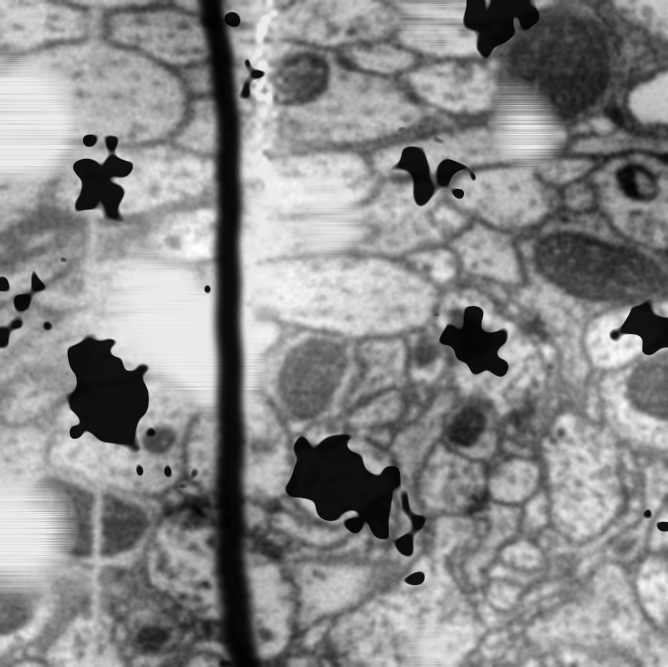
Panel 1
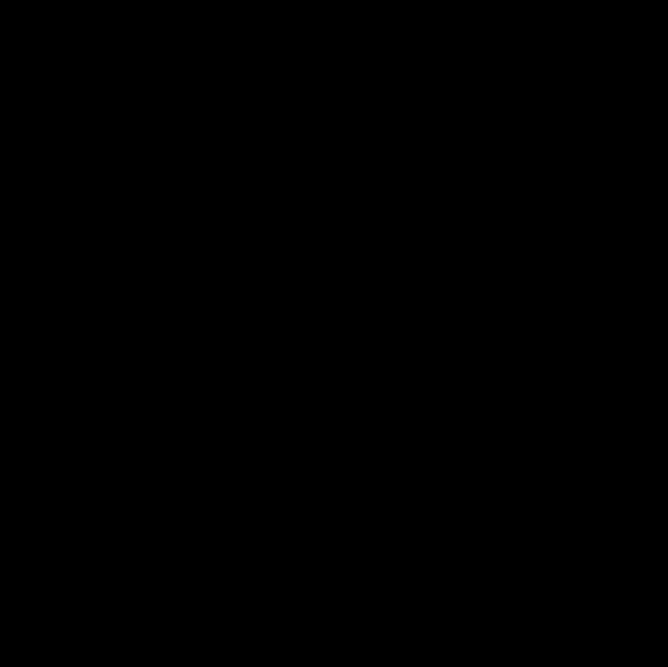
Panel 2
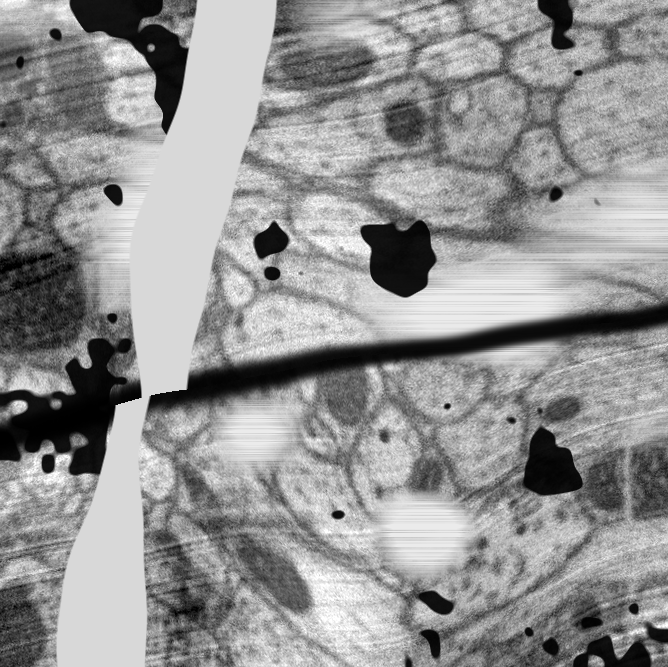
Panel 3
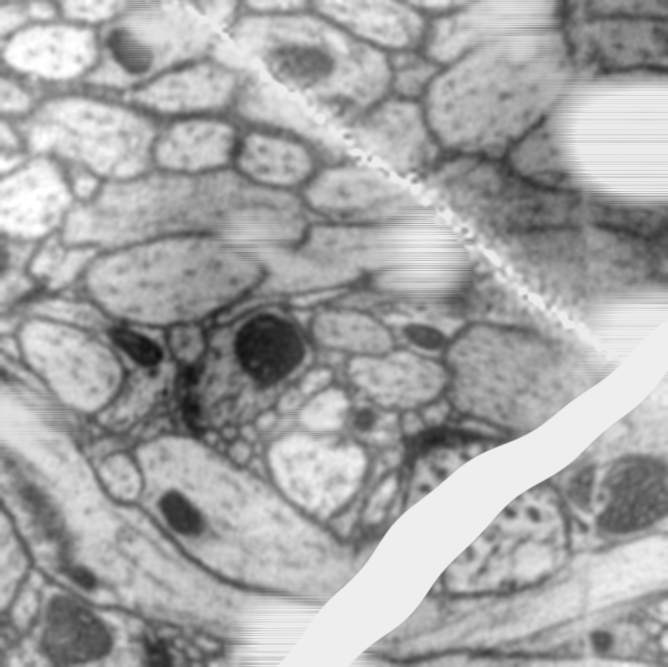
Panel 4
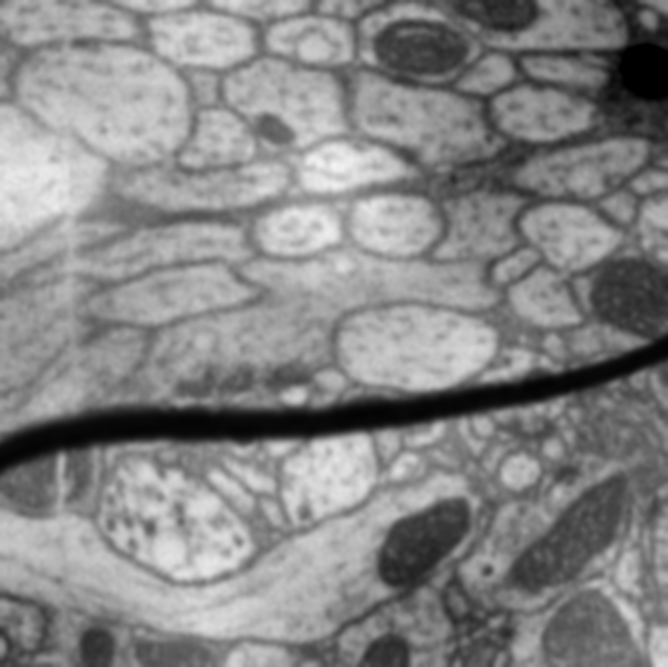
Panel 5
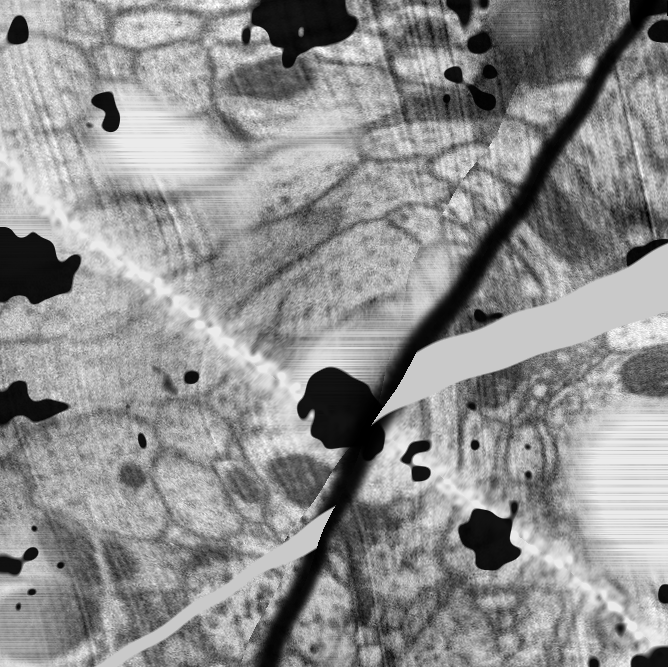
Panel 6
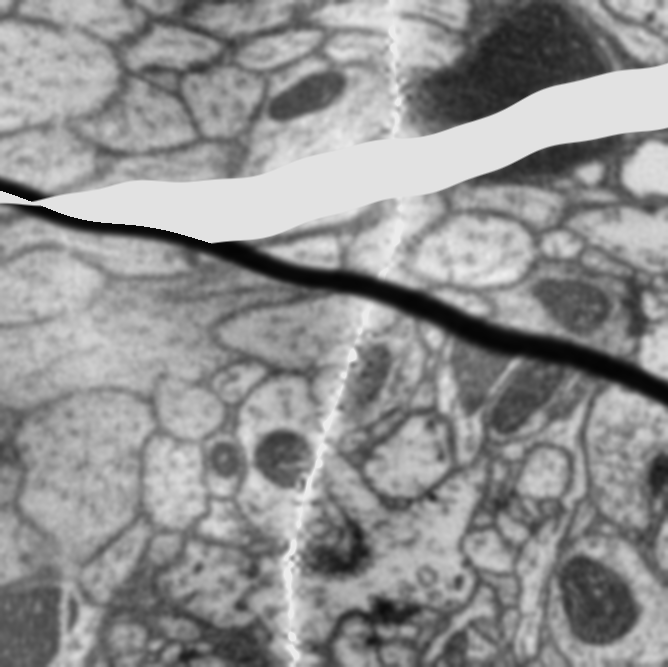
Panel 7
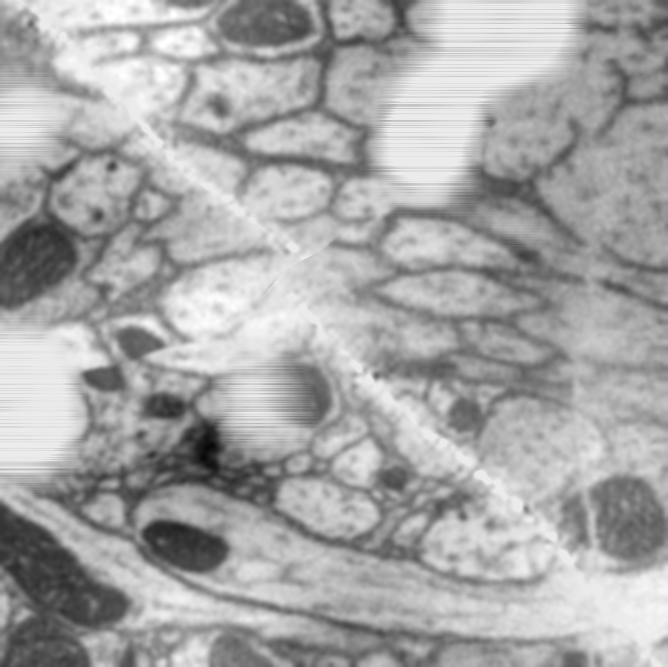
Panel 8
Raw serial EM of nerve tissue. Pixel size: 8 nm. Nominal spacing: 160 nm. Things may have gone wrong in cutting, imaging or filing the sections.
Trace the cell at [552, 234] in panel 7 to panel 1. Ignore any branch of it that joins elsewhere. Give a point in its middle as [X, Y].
[564, 170]

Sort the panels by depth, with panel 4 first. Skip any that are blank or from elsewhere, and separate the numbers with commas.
4, 8, 5, 3, 1, 6, 7

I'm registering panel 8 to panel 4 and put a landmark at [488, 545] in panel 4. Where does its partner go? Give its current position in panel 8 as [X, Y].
[478, 539]

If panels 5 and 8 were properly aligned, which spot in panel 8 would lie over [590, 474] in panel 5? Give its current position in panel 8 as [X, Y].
[25, 511]

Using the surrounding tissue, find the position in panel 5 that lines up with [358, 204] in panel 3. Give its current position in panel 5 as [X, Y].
[363, 192]

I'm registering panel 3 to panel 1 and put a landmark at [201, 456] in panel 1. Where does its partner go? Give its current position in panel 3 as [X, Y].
[515, 442]

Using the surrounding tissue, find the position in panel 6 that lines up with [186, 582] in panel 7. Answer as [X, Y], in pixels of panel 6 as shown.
[243, 608]

